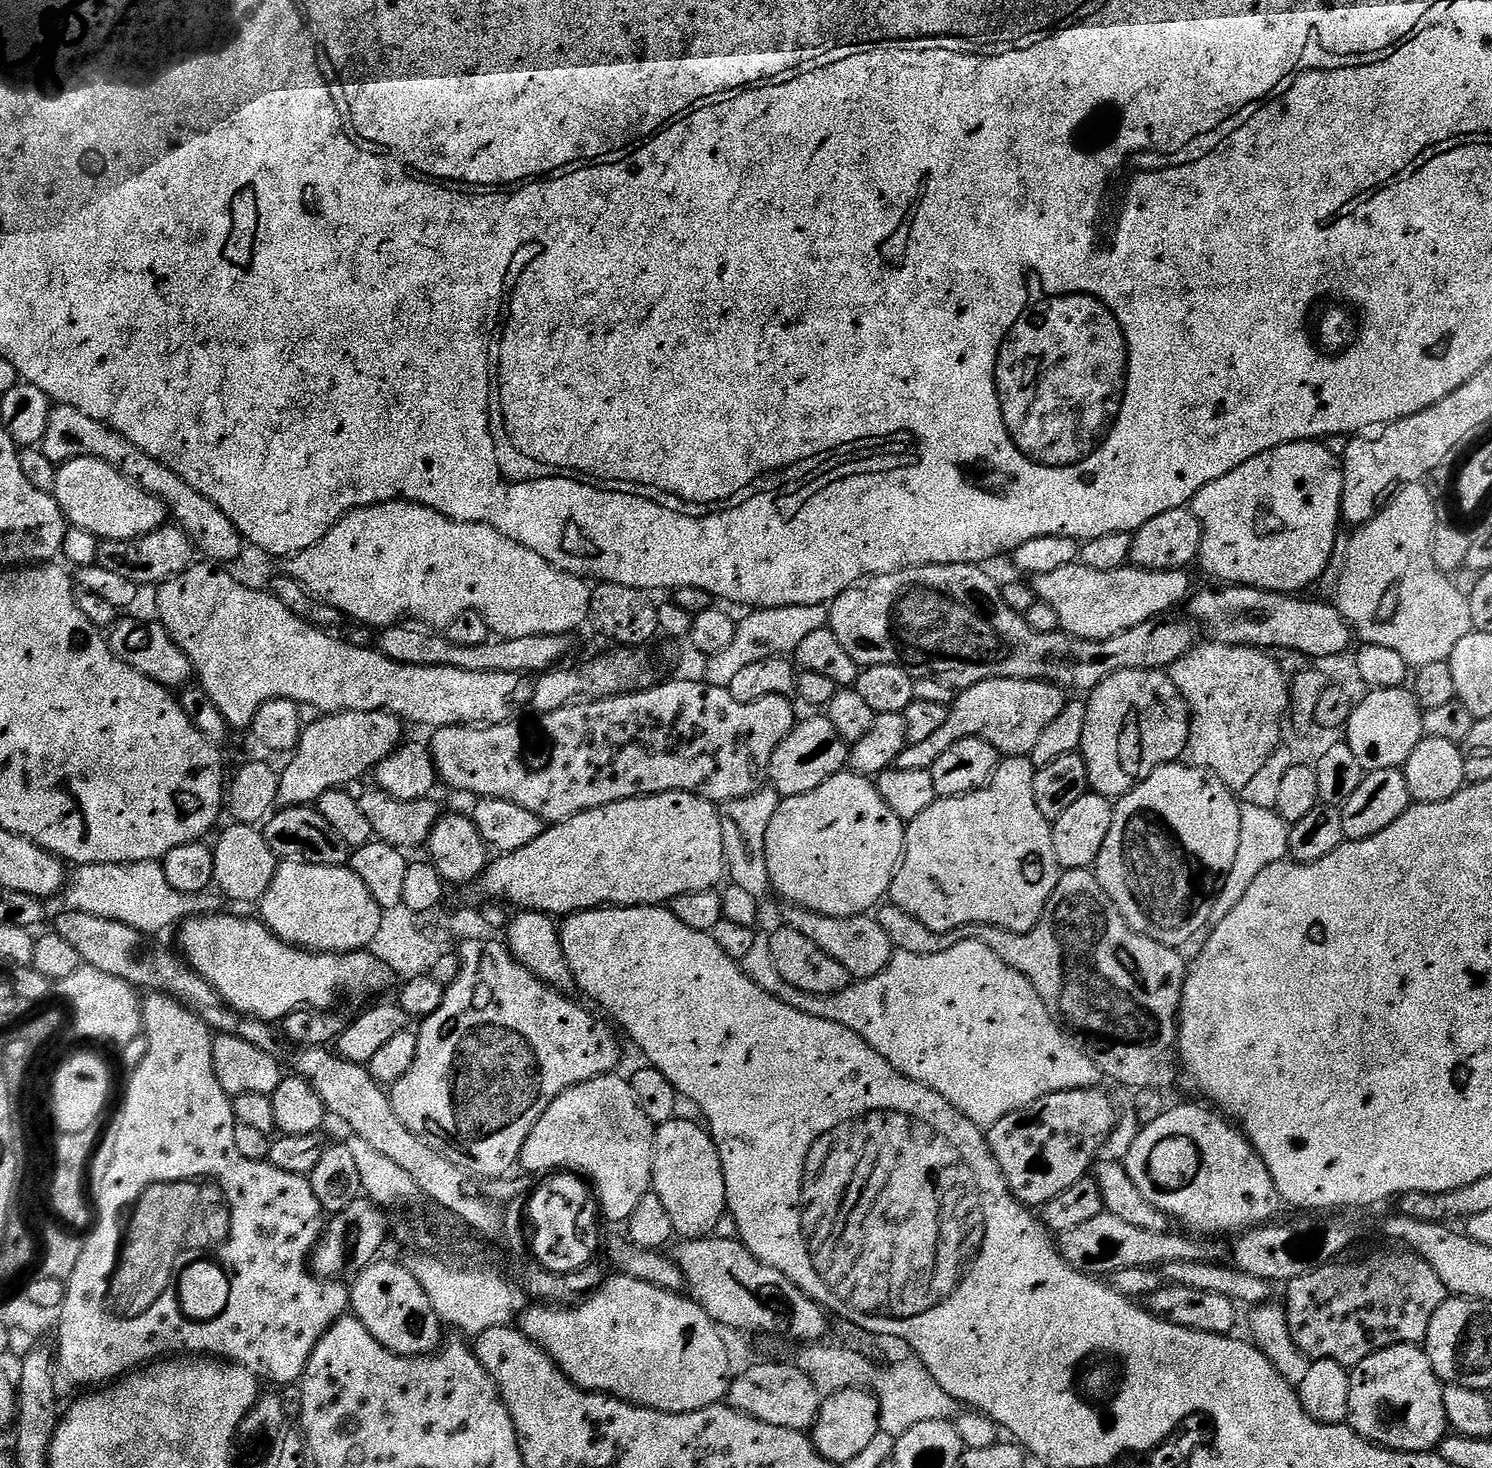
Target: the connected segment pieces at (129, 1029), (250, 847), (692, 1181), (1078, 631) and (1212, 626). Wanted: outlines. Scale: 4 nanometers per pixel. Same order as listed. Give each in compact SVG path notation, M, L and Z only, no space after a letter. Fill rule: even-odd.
M81 963L70 978L55 981L56 992L72 1007L76 1019L76 1032L88 1040L113 1040L116 1046L123 1046L142 1032L140 1004L137 989L131 988L122 978L110 978L102 970ZM137 996L137 1000L136 1000Z
M229 823L229 828L217 838L216 844L212 848L212 857L214 858L214 884L217 889L229 901L241 900L242 903L248 904L258 902L266 894L266 890L270 886L270 882L274 878L278 867L278 858L270 850L270 846L266 842L263 831L259 827L251 824Z
M677 1118L659 1125L654 1138L652 1191L662 1198L677 1237L698 1240L715 1233L718 1218L726 1214L726 1182L722 1162L707 1127Z
M1077 562L1070 566L1062 566L1062 570L1054 570L1054 574L1042 574L1035 577L1034 587L1039 599L1054 606L1054 614L1058 614L1060 627L1069 636L1077 636L1083 640L1105 640L1122 634L1142 622L1155 620L1171 613L1168 611L1178 607L1184 599L1185 603L1193 591L1192 584L1188 581L1188 574L1184 570L1148 572L1145 568L1135 566L1125 566L1107 572L1106 570L1090 570L1085 564Z
M1212 587L1216 588L1204 588L1200 593L1197 591L1191 597L1190 605L1191 619L1197 625L1200 623L1215 643L1261 650L1281 648L1284 652L1301 652L1304 656L1317 656L1324 660L1327 656L1342 655L1348 643L1354 640L1352 628L1331 603L1300 600L1304 598L1282 592L1264 592L1261 588Z

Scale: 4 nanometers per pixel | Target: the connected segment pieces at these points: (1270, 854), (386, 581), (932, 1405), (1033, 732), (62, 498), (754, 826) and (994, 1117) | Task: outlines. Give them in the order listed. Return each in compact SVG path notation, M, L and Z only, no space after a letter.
M1260 804L1240 805L1240 829L1238 830L1238 855L1234 858L1234 866L1230 866L1230 874L1222 886L1222 890L1216 896L1214 910L1212 911L1211 923L1213 925L1222 922L1242 897L1246 890L1250 890L1254 878L1266 870L1266 866L1274 866L1280 860L1289 859L1288 855L1288 829L1290 825L1280 817L1280 813L1271 807L1263 808Z
M406 500L347 512L317 544L291 557L287 564L286 574L297 580L309 596L337 608L349 621L373 624L376 630L403 621L403 616L408 615L421 625L440 630L458 618L462 610L474 610L488 623L489 633L506 640L529 634L572 634L575 628L587 625L592 597L585 577L555 568L542 554L526 550L526 546L506 538L490 525L451 520L424 504Z
M826 1345L803 1347L806 1349L796 1358L797 1367L810 1378L822 1396L850 1388L863 1388L872 1392L879 1402L880 1431L898 1437L920 1422L952 1420L957 1415L958 1402L942 1390L919 1361L879 1365L839 1345Z
M993 678L986 682L978 682L974 686L963 689L952 701L948 709L946 726L926 742L909 744L898 754L895 767L902 770L930 770L934 762L954 742L962 738L978 738L990 742L1001 754L1006 756L1028 756L1034 750L1042 730L1062 714L1066 703L1065 689L1047 680L1019 680L1018 678Z
M74 458L59 465L54 495L71 527L86 530L101 541L137 540L166 524L166 505L157 496L143 492L135 482L118 474L114 466L98 458Z
M765 786L746 798L734 798L719 805L722 822L722 846L724 866L731 883L753 890L767 889L770 885L770 870L766 866L766 830L778 810L782 797L775 788Z
M757 935L742 967L755 984L762 986L766 994L778 998L778 1002L786 1002L786 1006L794 1006L794 1010L802 1014L826 1018L826 1022L838 1022L838 1026L854 1030L854 1034L878 1050L894 1070L914 1082L922 1082L922 1086L930 1086L930 1090L942 1094L954 1110L985 1130L1002 1122L1006 1114L1022 1110L1022 1106L1030 1106L1030 1102L1038 1102L1038 1098L1046 1094L1095 1088L1102 1080L1100 1068L1056 1023L1032 983L1018 974L1018 970L1006 966L990 946L977 940L963 940L958 946L950 946L950 950L942 950L942 954L893 951L888 967L874 974L874 978L849 983L838 994L829 996L806 994L790 986L790 982L778 974L778 966L774 966L767 935Z

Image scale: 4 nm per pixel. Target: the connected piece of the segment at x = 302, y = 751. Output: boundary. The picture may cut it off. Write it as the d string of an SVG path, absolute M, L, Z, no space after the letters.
M334 712L321 715L320 720L307 725L300 740L287 757L288 765L279 773L280 789L277 801L286 808L315 805L322 794L335 788L352 786L359 776L373 771L399 748L402 721L390 712Z

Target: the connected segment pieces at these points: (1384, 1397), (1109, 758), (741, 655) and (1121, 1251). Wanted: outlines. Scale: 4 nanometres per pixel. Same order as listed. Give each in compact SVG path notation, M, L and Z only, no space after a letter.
M1396 1344L1393 1348L1370 1354L1351 1369L1350 1406L1346 1423L1369 1444L1378 1444L1395 1452L1431 1452L1439 1449L1450 1432L1444 1405L1444 1389L1445 1385L1437 1378L1423 1347Z
M1139 668L1115 672L1107 676L1098 687L1091 689L1086 703L1086 728L1082 730L1079 753L1086 762L1088 787L1098 795L1109 798L1125 796L1131 788L1141 784L1155 768L1179 761L1185 755L1190 723L1188 703L1174 686L1167 671Z
M827 604L818 606L782 606L781 608L758 608L747 613L745 620L741 619L736 625L734 638L730 638L730 646L718 654L707 657L707 683L727 688L734 677L750 666L750 662L762 662L771 656L787 657L795 653L796 647L814 630L829 627L830 608Z
M1103 1211L1098 1218L1079 1224L1059 1233L1058 1247L1064 1261L1089 1276L1107 1277L1118 1270L1130 1266L1156 1268L1170 1262L1206 1262L1215 1264L1227 1261L1228 1244L1224 1238L1209 1238L1204 1234L1184 1234L1179 1236L1175 1230L1159 1233L1133 1226L1115 1217L1113 1213Z

